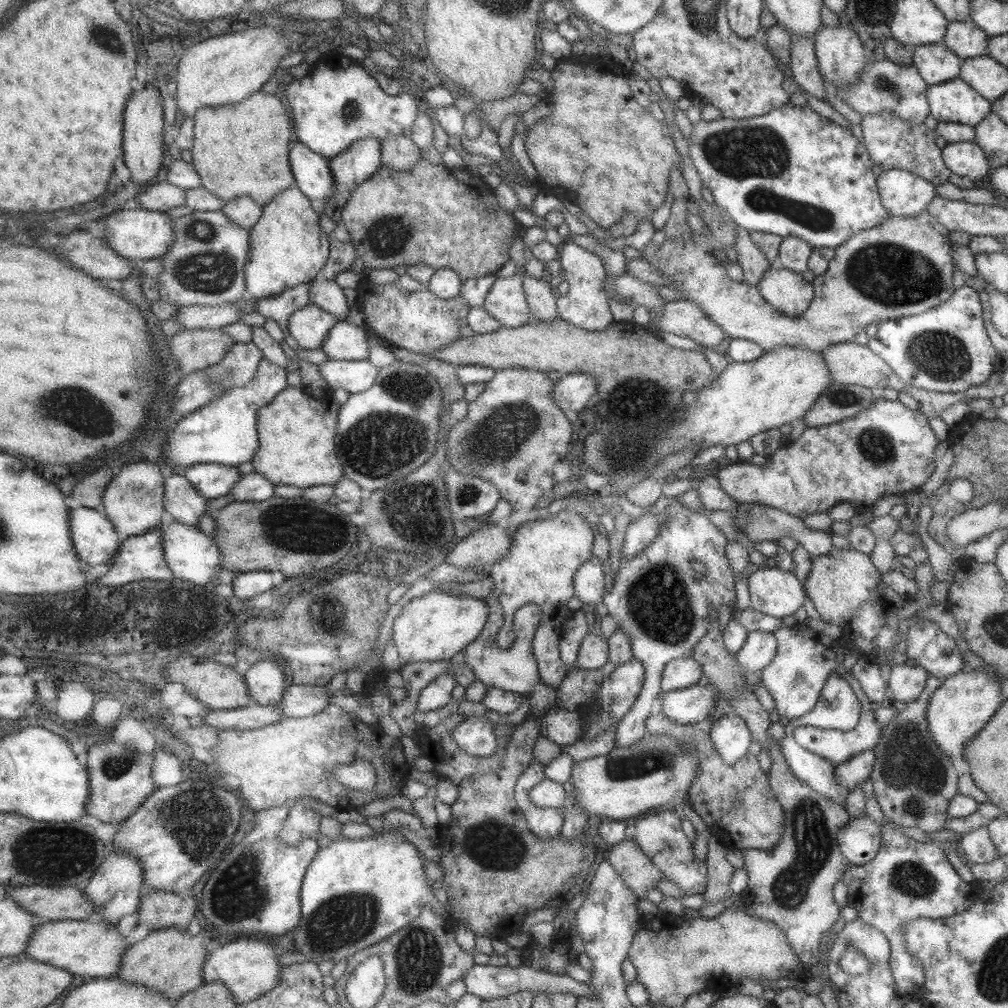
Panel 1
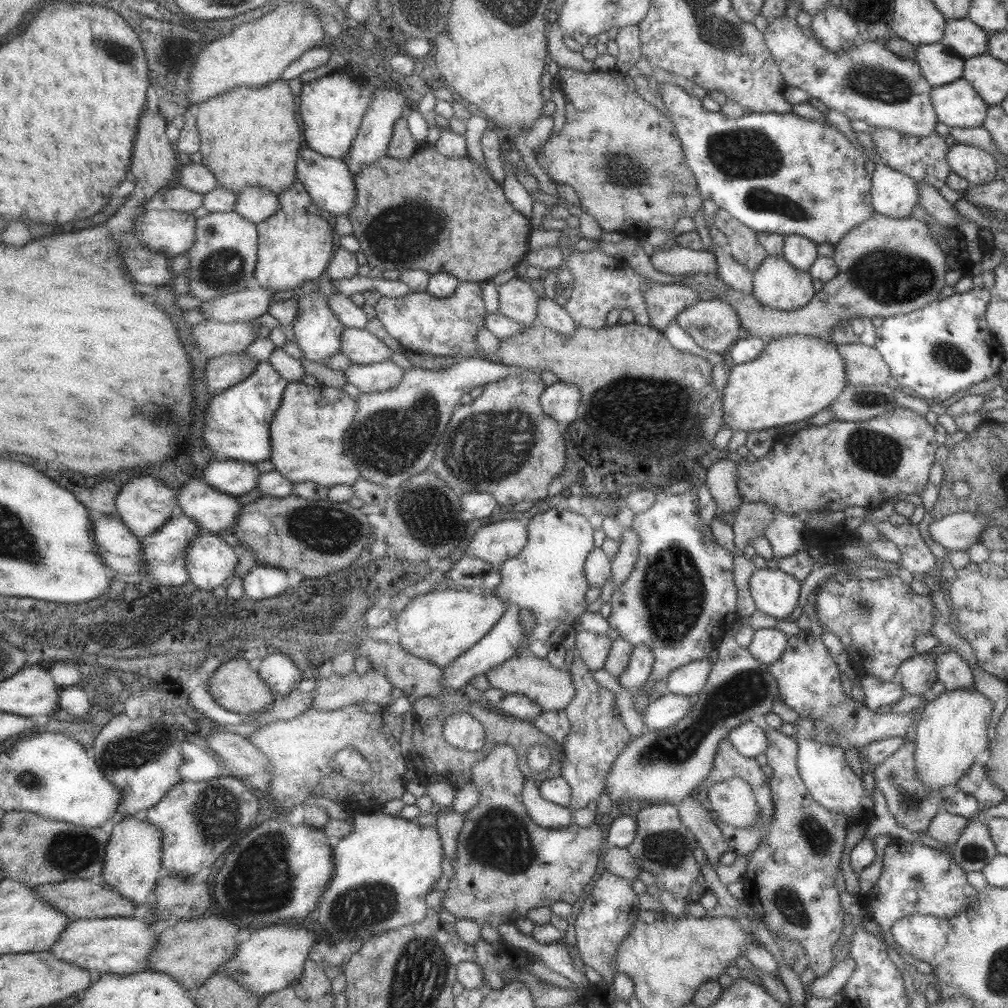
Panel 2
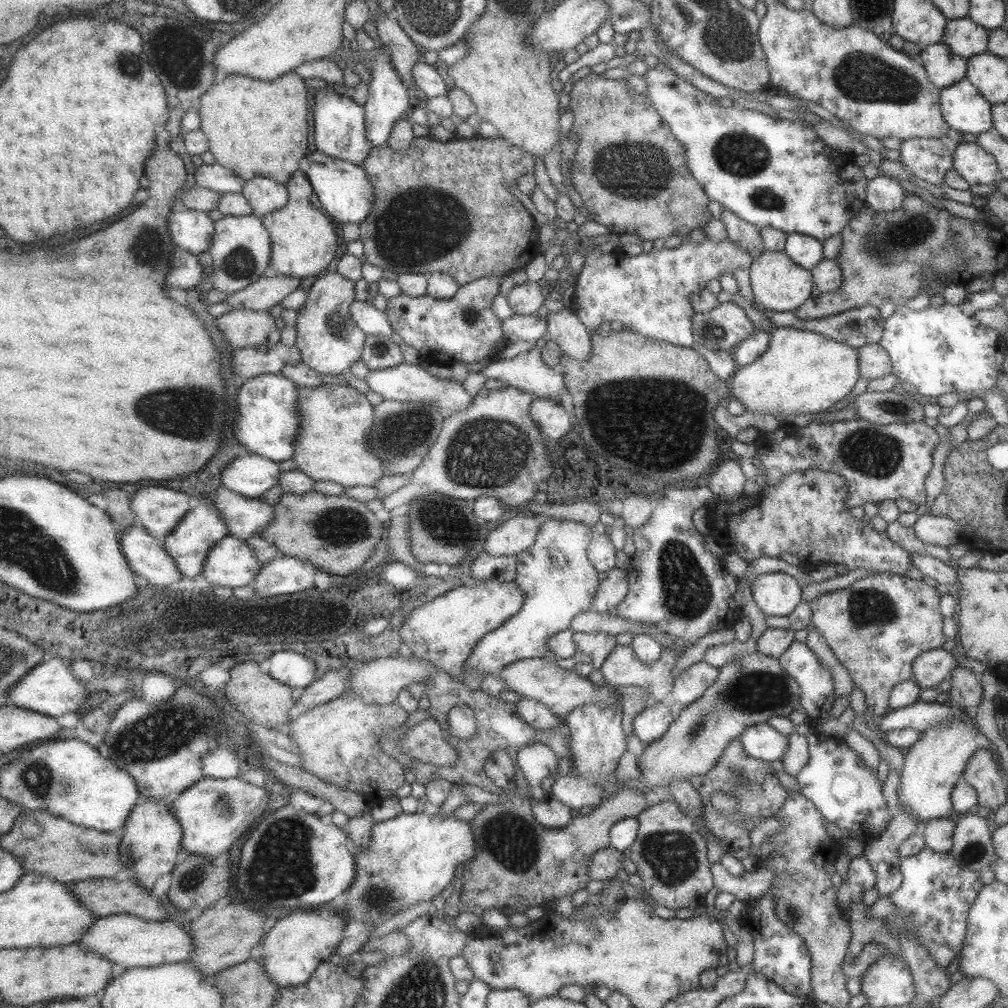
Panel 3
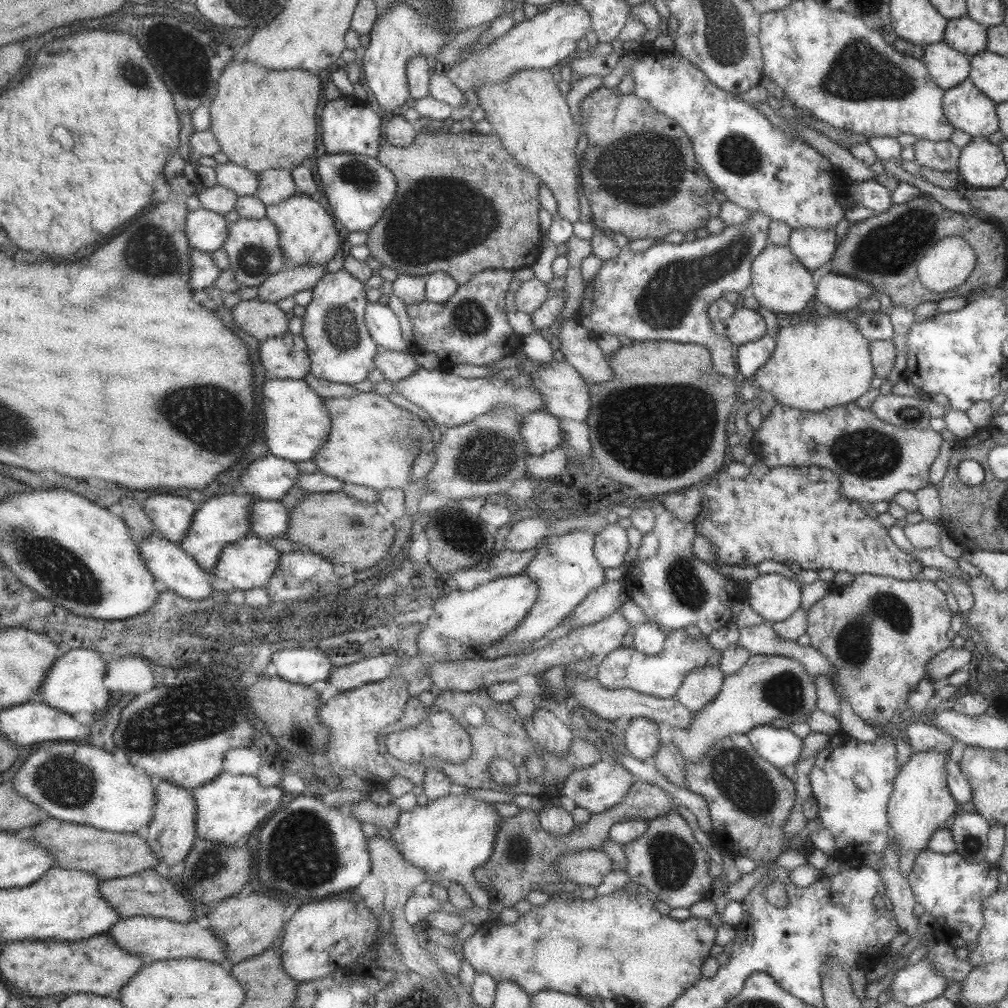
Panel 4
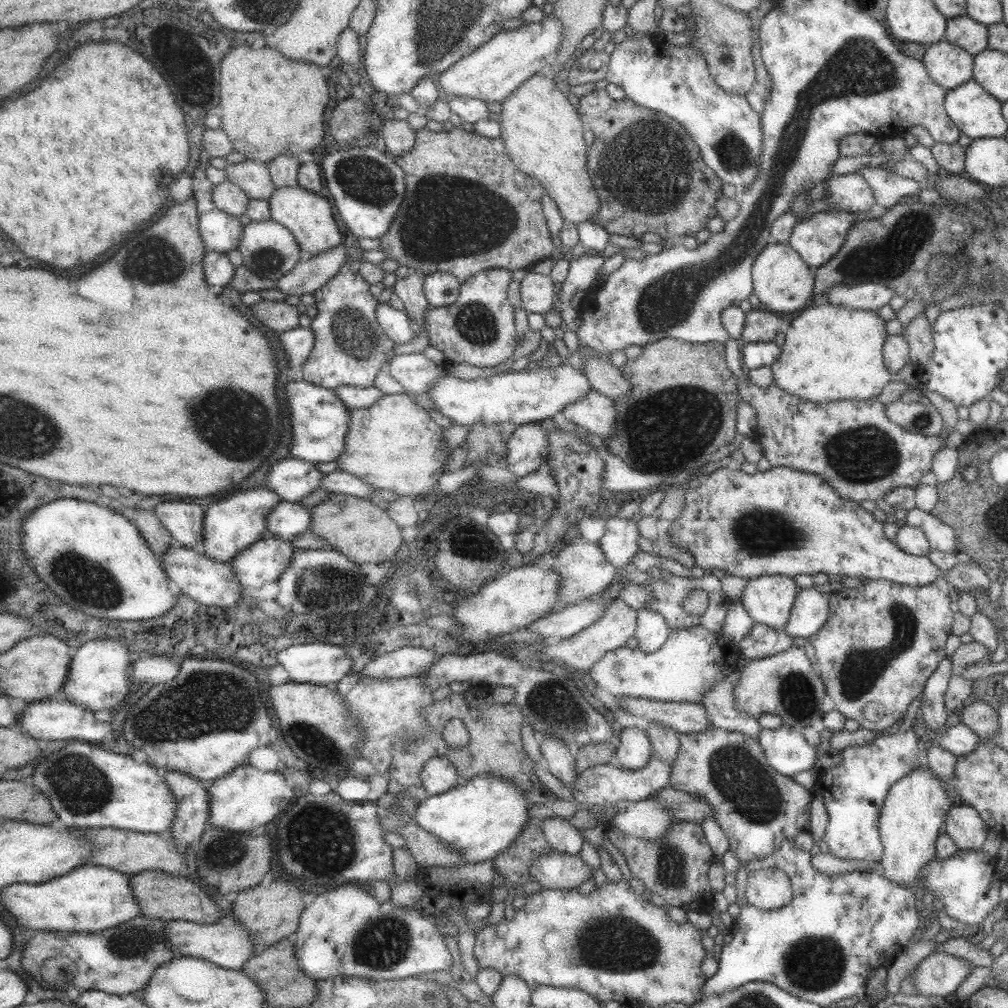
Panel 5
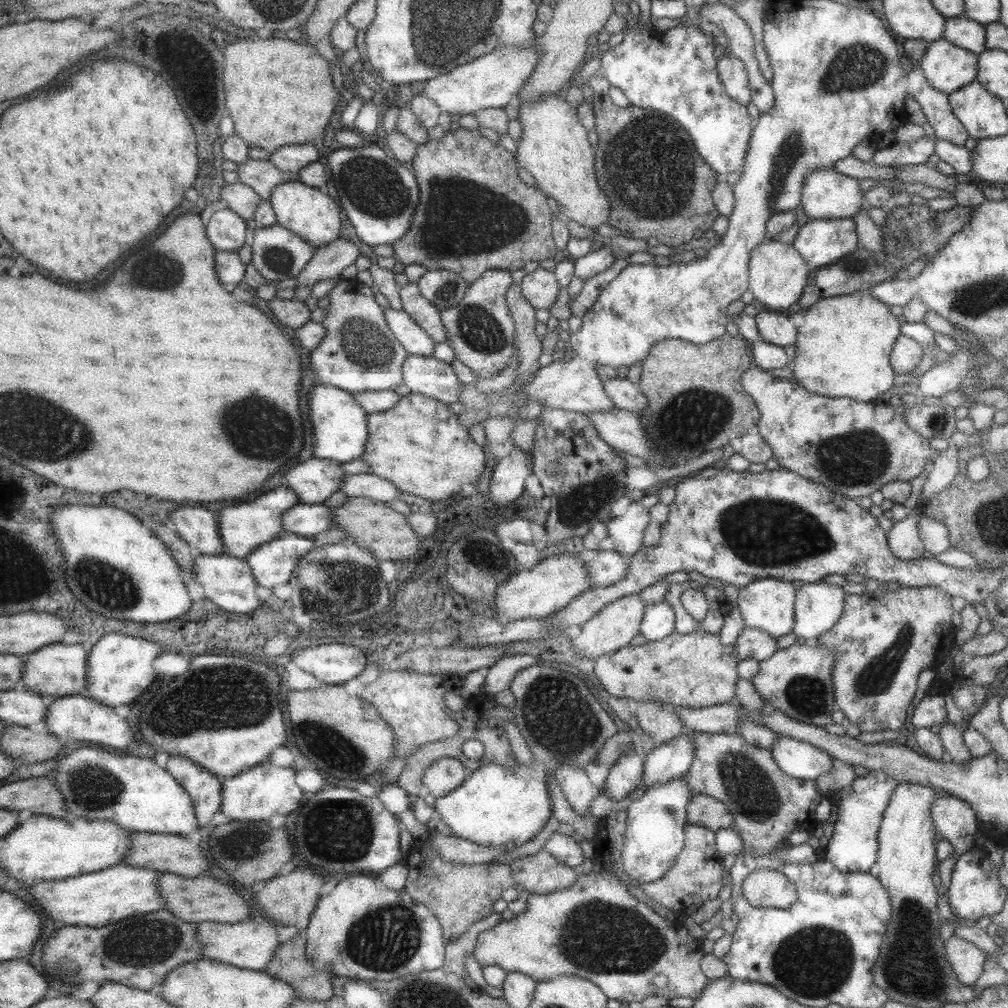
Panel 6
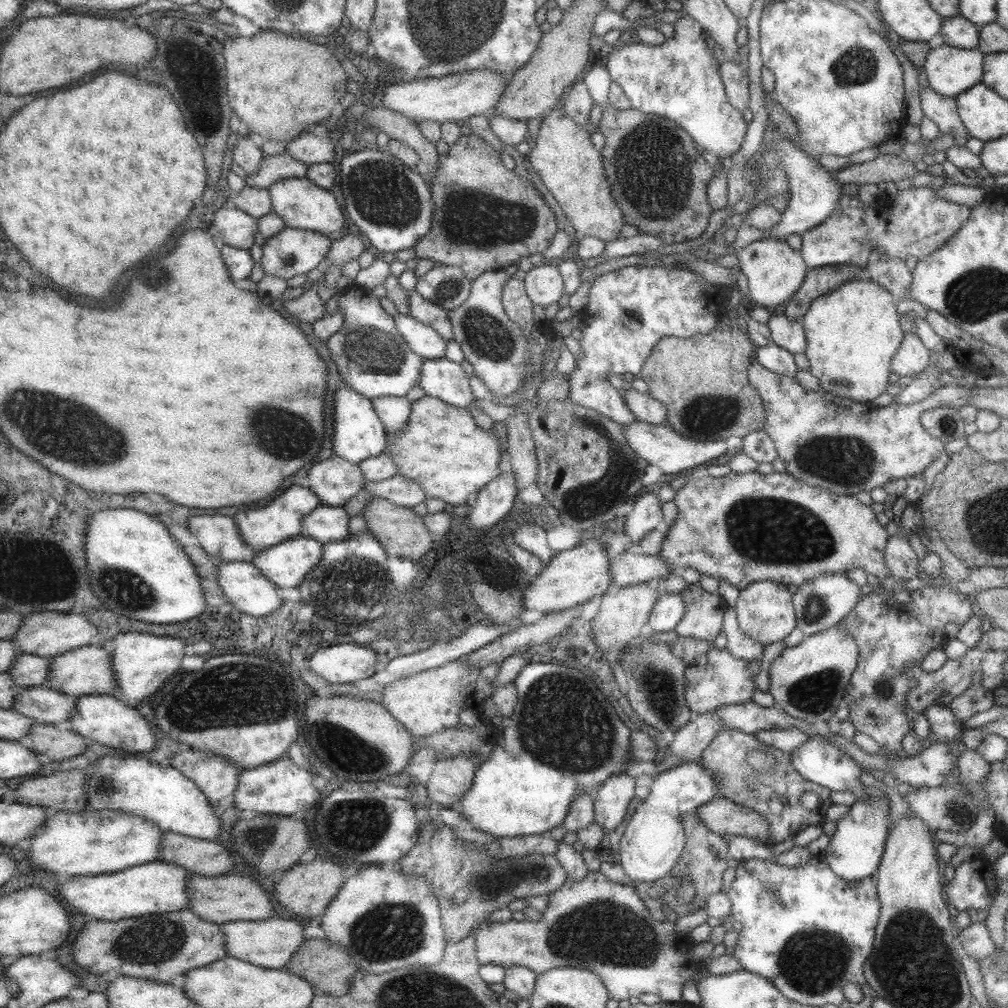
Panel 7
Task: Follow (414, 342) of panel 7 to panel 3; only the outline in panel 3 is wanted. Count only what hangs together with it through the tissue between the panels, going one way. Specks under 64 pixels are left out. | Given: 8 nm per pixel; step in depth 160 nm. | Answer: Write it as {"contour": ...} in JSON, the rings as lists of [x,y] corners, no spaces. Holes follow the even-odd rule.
{"contour":[[[354,300],[348,308],[351,320],[355,326],[366,335],[383,335],[391,338],[392,328],[383,311],[379,311],[373,305],[367,305],[365,301]]]}

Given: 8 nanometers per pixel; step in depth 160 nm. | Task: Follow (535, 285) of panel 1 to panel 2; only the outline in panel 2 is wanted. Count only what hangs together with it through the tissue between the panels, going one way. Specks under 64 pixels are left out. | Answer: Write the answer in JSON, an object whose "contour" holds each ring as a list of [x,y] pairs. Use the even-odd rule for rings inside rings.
{"contour":[[[548,296],[539,297],[536,307],[536,322],[563,337],[569,336],[577,327],[564,307],[549,299]]]}

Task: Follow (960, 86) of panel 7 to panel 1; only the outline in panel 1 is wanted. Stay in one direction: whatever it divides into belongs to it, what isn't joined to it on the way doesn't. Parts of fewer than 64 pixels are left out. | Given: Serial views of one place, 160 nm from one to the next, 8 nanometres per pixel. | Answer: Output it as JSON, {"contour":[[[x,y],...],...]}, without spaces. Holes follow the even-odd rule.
{"contour":[[[942,41],[919,44],[912,50],[911,64],[928,85],[939,84],[959,76],[963,60],[948,50]]]}

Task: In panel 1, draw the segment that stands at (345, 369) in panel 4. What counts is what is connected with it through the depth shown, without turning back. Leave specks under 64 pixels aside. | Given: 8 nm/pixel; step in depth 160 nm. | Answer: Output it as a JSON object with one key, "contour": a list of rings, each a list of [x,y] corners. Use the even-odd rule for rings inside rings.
{"contour":[[[308,302],[295,310],[287,319],[288,334],[297,341],[299,348],[319,349],[329,329],[337,319],[321,307]]]}

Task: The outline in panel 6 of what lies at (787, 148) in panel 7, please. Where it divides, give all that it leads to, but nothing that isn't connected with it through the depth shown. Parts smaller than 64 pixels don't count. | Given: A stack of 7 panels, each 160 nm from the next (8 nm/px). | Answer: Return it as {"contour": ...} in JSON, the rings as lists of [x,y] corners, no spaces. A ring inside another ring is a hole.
{"contour":[[[816,168],[807,174],[800,196],[807,219],[853,217],[864,203],[859,181],[834,168]]]}

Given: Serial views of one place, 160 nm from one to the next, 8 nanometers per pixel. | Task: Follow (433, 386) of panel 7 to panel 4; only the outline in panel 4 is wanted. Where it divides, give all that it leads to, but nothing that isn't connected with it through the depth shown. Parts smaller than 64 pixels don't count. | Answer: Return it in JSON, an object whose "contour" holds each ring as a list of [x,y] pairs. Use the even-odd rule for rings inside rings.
{"contour":[[[383,348],[374,354],[373,362],[374,368],[389,382],[399,382],[419,367],[417,354]]]}

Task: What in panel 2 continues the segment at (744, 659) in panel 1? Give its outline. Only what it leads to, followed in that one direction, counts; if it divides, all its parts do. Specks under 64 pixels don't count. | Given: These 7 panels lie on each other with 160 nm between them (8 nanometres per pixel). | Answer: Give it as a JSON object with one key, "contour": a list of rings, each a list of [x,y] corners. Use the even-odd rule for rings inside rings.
{"contour":[[[774,627],[752,630],[751,635],[751,642],[746,649],[755,660],[767,665],[781,656],[789,638]]]}

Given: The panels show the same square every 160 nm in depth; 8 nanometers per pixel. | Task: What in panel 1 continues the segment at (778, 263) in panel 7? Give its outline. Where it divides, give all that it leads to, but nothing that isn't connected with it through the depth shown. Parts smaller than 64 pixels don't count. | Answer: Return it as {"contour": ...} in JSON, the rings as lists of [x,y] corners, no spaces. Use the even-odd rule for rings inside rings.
{"contour":[[[773,267],[763,273],[757,288],[769,306],[791,316],[807,310],[815,291],[815,286],[805,281],[801,273]]]}

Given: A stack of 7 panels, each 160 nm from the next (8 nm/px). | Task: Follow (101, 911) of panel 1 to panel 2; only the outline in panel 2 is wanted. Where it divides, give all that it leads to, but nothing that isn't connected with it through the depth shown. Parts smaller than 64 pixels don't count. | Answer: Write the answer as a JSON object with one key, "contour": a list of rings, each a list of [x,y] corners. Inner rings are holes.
{"contour":[[[142,815],[125,816],[113,827],[107,847],[106,866],[102,876],[107,887],[119,891],[123,897],[131,899],[131,903],[143,910],[146,906],[147,895],[157,885],[163,874],[161,867],[162,833],[151,822],[143,819]]]}

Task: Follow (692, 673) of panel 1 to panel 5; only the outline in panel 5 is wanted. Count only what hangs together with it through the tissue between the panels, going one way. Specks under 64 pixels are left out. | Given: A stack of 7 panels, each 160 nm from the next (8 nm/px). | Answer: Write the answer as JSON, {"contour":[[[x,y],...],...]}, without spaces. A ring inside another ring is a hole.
{"contour":[[[726,679],[719,680],[703,693],[698,703],[705,709],[711,727],[737,731],[756,740],[761,727],[756,717],[739,714],[733,708],[733,687]]]}

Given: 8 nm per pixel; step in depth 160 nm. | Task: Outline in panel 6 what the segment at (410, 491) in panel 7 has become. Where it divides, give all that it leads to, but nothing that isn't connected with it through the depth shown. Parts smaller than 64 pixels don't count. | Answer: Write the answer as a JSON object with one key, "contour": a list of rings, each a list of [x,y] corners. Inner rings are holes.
{"contour":[[[369,473],[345,475],[338,490],[347,497],[363,497],[377,503],[397,499],[401,493],[388,480]]]}

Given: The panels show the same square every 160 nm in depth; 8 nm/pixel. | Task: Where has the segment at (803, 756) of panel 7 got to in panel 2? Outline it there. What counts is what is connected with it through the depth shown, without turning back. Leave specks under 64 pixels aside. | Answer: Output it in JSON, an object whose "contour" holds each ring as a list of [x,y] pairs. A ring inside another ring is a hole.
{"contour":[[[751,721],[739,723],[736,727],[729,729],[725,738],[739,754],[747,758],[754,758],[760,753],[764,754],[767,746],[765,733]]]}

